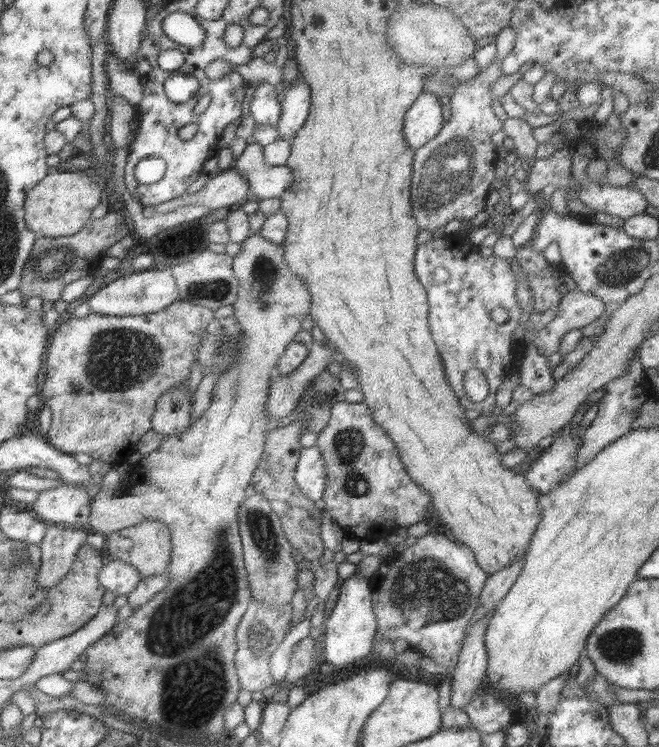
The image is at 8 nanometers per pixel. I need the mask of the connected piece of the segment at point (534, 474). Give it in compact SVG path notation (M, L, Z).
M575 430L553 441L549 450L540 456L523 474L528 484L538 495L547 494L549 490L563 481L565 473L569 473L576 462L576 451L580 438L573 438Z

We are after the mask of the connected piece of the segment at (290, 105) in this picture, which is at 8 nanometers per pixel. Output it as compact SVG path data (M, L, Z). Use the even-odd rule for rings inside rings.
M303 79L293 82L287 89L282 101L283 114L277 129L281 138L293 140L311 114L312 91L310 84Z

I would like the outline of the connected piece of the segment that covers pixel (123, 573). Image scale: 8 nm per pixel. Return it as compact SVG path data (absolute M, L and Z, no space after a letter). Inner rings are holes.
M108 559L106 566L99 576L101 584L116 596L131 594L132 590L142 581L142 572L132 564L123 560Z

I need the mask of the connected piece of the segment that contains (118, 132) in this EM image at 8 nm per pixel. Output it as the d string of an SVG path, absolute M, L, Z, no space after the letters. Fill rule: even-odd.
M115 98L112 101L112 107L108 111L107 128L115 148L131 144L132 137L128 123L133 119L135 113L136 106L132 106L126 99Z

